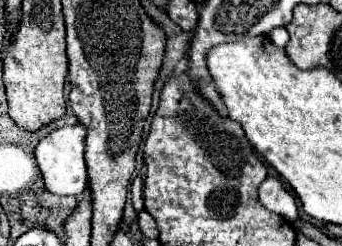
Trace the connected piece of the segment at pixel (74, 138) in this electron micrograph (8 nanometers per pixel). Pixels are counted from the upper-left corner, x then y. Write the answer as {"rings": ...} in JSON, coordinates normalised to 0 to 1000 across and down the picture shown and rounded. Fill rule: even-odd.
{"rings":[[[225,500],[213,516],[178,516],[132,549],[102,598],[102,646],[126,703],[132,768],[155,793],[237,793],[254,768],[254,679],[243,646],[249,524]]]}

